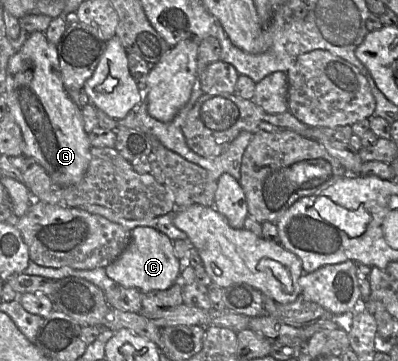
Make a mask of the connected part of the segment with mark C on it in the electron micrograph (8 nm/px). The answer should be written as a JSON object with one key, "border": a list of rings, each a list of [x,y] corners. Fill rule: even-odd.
{"border":[[[136,227],[122,254],[105,268],[107,276],[118,285],[136,288],[142,293],[170,288],[181,274],[180,260],[175,256],[173,241],[165,234],[150,227]]]}

